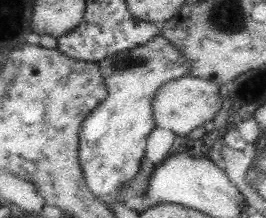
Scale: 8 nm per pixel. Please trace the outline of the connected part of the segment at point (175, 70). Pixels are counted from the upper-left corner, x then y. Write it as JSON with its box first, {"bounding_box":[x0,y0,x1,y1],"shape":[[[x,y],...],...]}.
{"bounding_box":[80,36,191,200],"shape":[[[165,36],[155,37],[145,46],[133,50],[119,52],[101,62],[103,76],[106,77],[107,87],[110,89],[109,98],[105,99],[86,118],[80,136],[80,160],[83,173],[86,174],[86,184],[91,193],[101,200],[114,197],[115,193],[122,190],[141,171],[141,162],[146,158],[147,142],[149,136],[156,130],[155,121],[155,95],[159,89],[172,80],[191,74],[191,64],[185,60],[183,52]]]}

